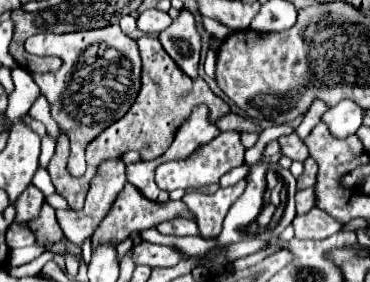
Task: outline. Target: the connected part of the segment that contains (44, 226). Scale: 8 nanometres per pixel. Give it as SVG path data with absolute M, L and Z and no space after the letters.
M43 204L39 216L31 218L27 222L27 226L35 234L37 246L41 246L45 250L49 250L49 246L59 244L63 240L63 232L55 220L55 210L49 204Z

